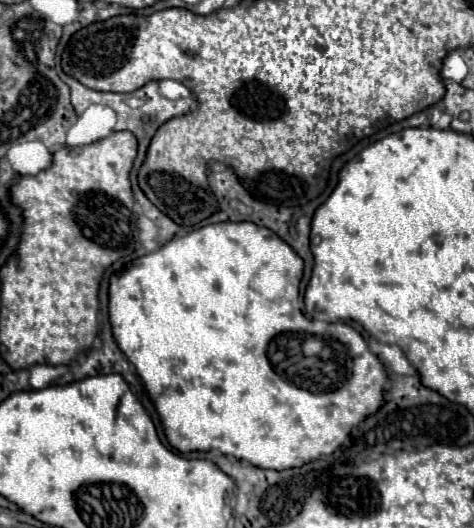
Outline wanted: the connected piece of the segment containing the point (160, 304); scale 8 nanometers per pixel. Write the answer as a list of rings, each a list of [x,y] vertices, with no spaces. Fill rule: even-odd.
[[[221,222],[203,226],[183,238],[173,238],[163,248],[153,254],[147,254],[125,268],[119,276],[111,276],[109,286],[109,320],[113,336],[129,358],[135,364],[165,428],[165,436],[173,448],[179,452],[195,450],[219,450],[221,454],[247,460],[259,468],[287,470],[299,468],[307,462],[317,460],[319,456],[333,454],[349,436],[363,418],[369,418],[383,406],[383,390],[387,382],[387,366],[377,354],[369,350],[369,344],[363,336],[345,322],[313,322],[299,308],[299,284],[303,278],[303,260],[287,242],[283,242],[273,230],[257,226],[253,222]]]

